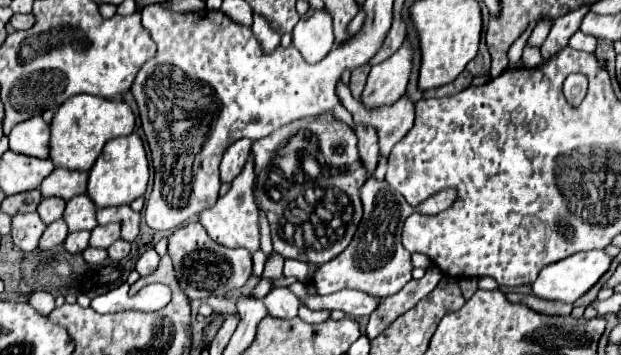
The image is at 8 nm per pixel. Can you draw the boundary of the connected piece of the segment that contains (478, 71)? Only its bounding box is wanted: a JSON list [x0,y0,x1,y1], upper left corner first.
[466,42,490,76]

